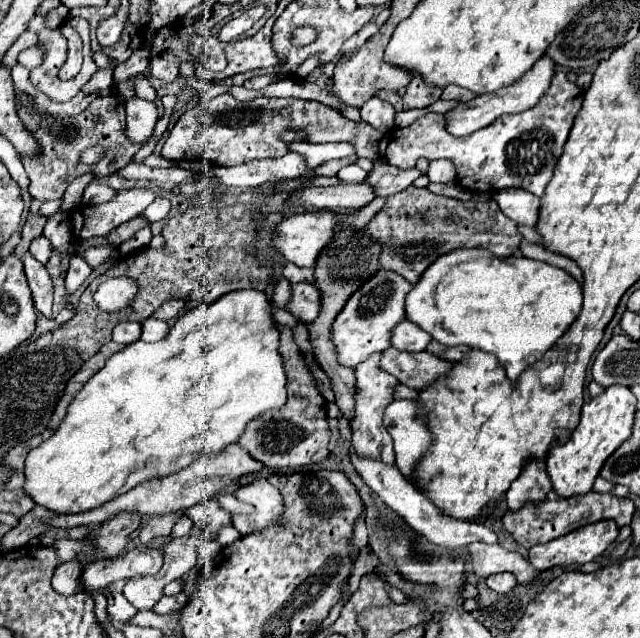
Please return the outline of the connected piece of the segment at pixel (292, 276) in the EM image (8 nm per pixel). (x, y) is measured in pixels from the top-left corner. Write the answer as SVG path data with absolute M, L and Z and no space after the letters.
M283 262L281 264L283 268L283 276L289 280L289 282L311 282L313 280L313 268L295 268L291 262Z

